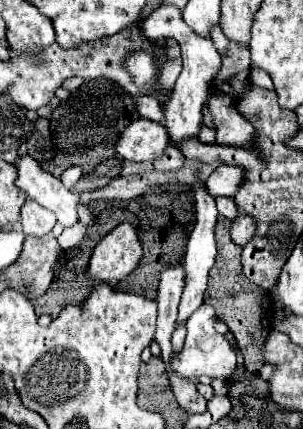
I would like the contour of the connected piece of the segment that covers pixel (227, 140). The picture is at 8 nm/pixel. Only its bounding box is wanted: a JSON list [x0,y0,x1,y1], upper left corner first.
[209,94,257,148]

